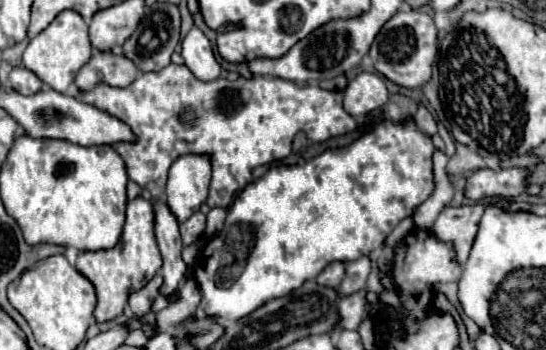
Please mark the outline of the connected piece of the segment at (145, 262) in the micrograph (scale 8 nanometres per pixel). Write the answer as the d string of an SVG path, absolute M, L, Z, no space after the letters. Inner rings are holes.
M136 197L128 201L124 231L116 247L100 249L100 251L80 251L76 259L76 269L82 275L86 275L96 289L96 297L98 297L98 305L94 311L96 321L110 321L116 315L120 315L128 303L128 295L132 291L142 289L160 267L162 267L162 257L154 237L154 209L152 203L144 197Z

